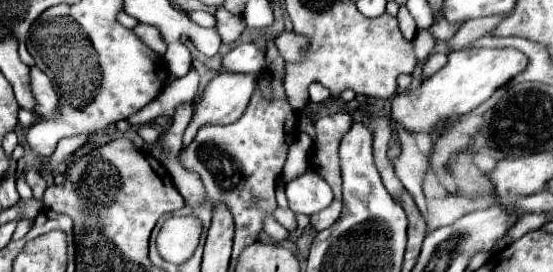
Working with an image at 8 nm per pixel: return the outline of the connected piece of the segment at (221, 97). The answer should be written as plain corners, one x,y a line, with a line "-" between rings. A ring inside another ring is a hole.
219,72
205,88
203,92
203,98
199,102
199,106
195,108
195,114
193,114
193,120
189,122
187,130
185,130
185,136
183,136
183,146
189,146
191,140
195,138
197,130
205,124
231,124
235,122
247,108
249,104
249,98
251,94
255,92
257,88
257,76
253,74
235,74
235,72

